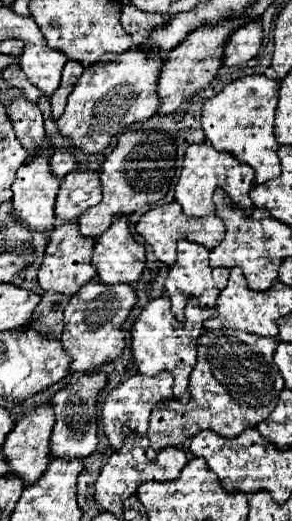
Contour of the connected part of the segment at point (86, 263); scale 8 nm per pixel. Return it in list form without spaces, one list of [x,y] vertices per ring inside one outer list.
[[[64,222],[64,226],[58,226],[52,230],[52,240],[46,248],[46,256],[44,262],[40,266],[38,272],[38,282],[44,290],[52,290],[58,294],[66,294],[72,296],[76,290],[80,290],[80,286],[84,286],[84,282],[90,282],[96,278],[96,270],[90,264],[92,260],[92,250],[94,250],[94,238],[82,236],[78,230],[76,222]]]

